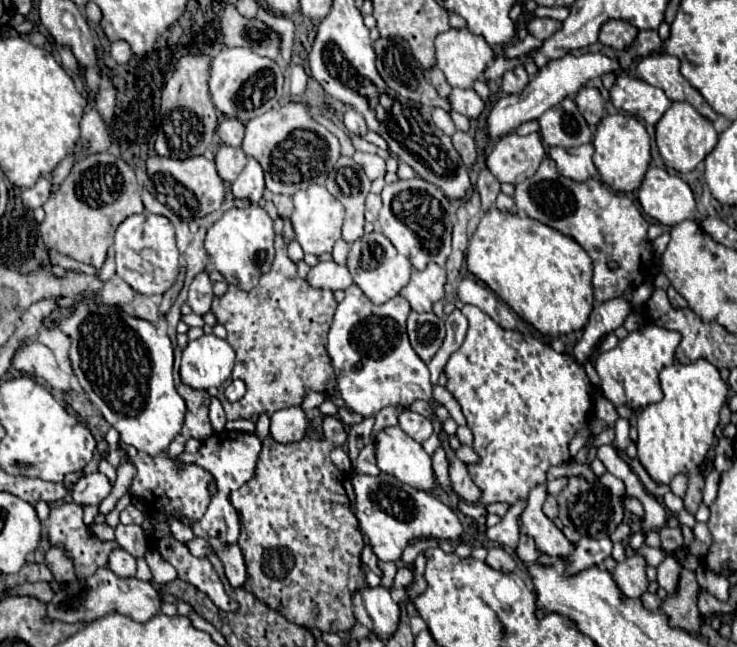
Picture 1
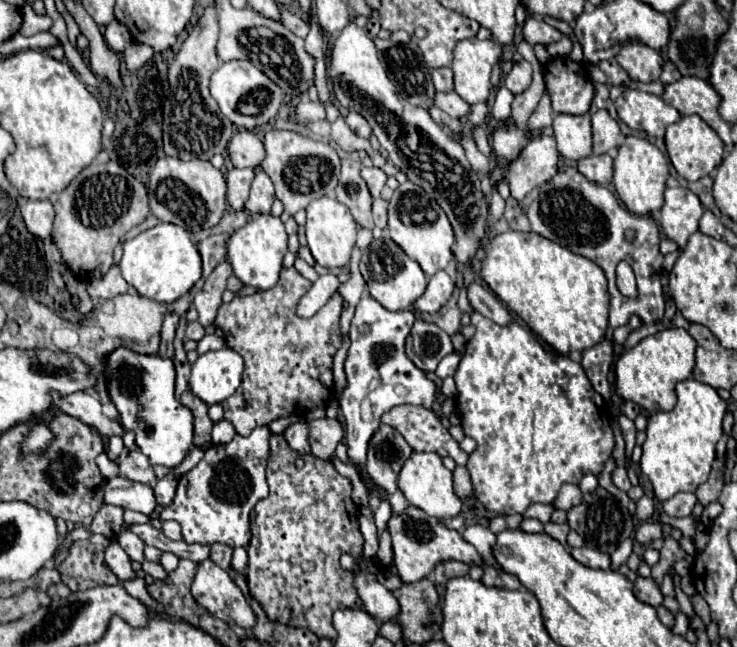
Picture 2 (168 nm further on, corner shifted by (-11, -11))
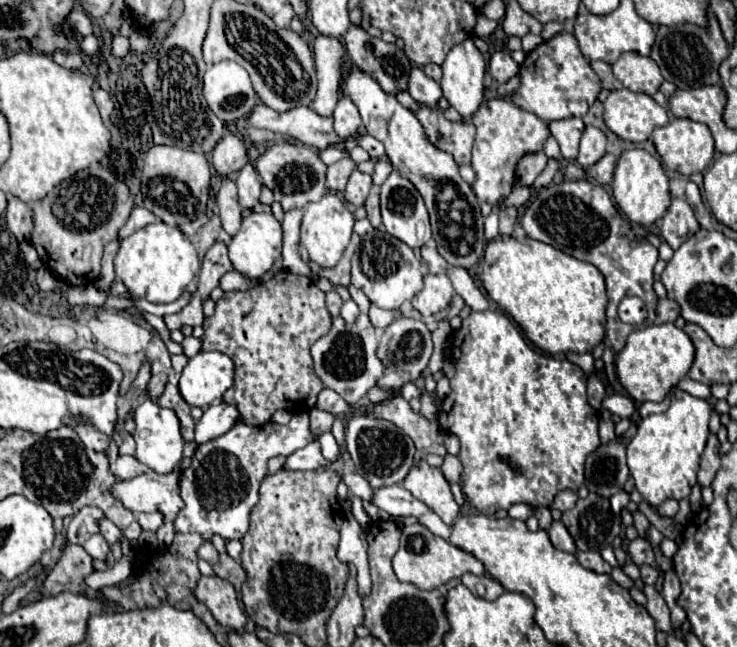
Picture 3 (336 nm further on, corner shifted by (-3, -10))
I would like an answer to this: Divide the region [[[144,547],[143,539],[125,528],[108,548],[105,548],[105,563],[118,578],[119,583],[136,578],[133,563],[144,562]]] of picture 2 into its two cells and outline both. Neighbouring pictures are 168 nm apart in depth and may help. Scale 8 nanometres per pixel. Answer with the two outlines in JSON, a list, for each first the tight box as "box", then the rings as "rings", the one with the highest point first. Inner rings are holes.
[{"box":[115,528,145,563],"rings":[[[125,528],[125,530],[122,530],[122,532],[116,536],[115,541],[117,541],[117,544],[124,549],[133,563],[144,562],[145,543],[137,534]]]},{"box":[105,540,136,583],"rings":[[[115,540],[108,545],[108,548],[105,548],[105,563],[118,578],[119,583],[126,582],[127,580],[133,581],[136,578],[133,561],[129,559],[128,554]]]}]

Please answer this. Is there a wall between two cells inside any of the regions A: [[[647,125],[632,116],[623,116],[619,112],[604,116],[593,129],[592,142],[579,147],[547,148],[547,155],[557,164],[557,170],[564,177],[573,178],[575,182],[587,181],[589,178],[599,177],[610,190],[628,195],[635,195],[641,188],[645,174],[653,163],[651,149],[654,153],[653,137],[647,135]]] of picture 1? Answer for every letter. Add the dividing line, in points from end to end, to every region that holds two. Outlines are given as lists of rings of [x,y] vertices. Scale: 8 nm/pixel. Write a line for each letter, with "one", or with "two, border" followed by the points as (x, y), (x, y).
A: two, border (592, 141), (594, 149), (591, 157), (592, 163), (598, 176)

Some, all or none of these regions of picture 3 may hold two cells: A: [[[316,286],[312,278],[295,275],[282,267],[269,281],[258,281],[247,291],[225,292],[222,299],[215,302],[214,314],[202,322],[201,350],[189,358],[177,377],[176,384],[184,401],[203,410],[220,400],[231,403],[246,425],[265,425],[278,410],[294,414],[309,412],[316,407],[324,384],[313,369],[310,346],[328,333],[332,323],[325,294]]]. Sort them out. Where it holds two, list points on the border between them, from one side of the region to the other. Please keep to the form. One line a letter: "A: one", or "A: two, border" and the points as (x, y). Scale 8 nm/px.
A: two, border (201, 350), (220, 350), (233, 362), (234, 374), (232, 383), (223, 393), (223, 399)

